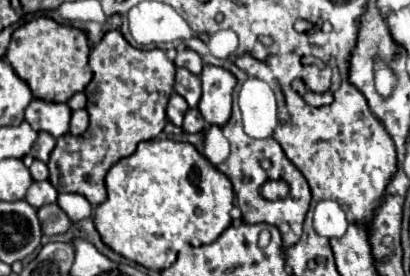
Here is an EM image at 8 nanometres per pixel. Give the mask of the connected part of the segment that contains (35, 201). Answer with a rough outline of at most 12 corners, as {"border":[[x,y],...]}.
{"border":[[32,182],[26,202],[32,208],[54,204],[56,188],[48,182]]}

